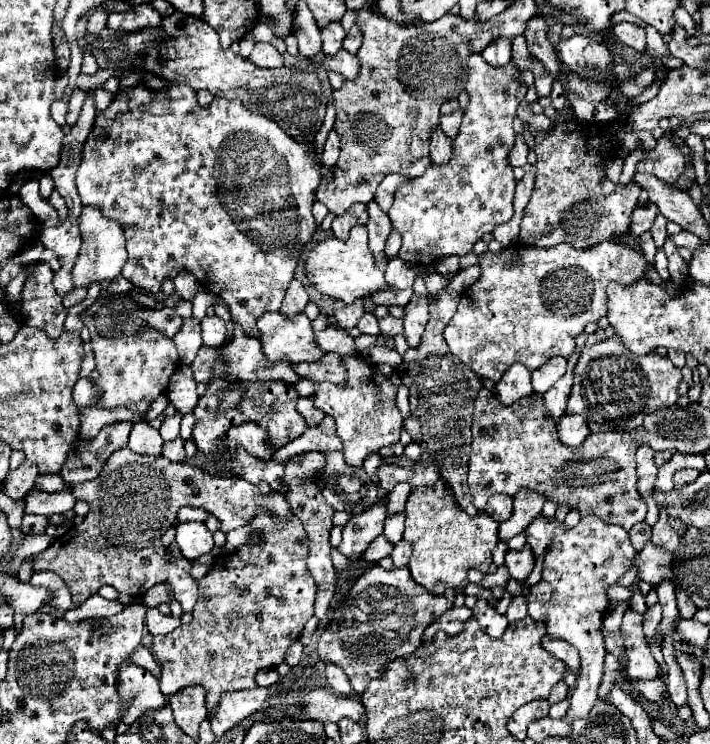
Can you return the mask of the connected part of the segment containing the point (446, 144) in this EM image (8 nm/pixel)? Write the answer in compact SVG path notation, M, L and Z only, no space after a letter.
M438 127L430 139L430 159L434 165L446 165L452 157L452 141Z

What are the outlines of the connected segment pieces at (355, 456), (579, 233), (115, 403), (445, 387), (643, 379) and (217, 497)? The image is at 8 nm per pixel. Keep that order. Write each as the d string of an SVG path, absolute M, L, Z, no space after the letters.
M346 355L342 357L346 365L346 381L342 385L334 385L322 381L316 385L312 399L314 407L322 413L330 415L336 421L336 435L344 443L344 457L350 467L362 467L364 459L372 451L380 451L382 447L390 447L400 441L402 421L396 407L396 387L388 375L384 375L376 365L362 359L362 355Z
M560 121L552 129L542 131L536 135L534 151L538 155L536 167L536 187L534 193L526 205L520 237L526 245L532 247L554 247L558 243L570 243L574 247L586 249L590 245L596 245L604 239L618 239L628 233L630 227L630 213L636 209L638 203L638 185L622 187L620 183L612 183L606 177L606 153L614 147L612 133L604 127L596 129L592 125L580 123L580 121Z
M84 317L84 325L92 335L92 349L96 355L96 369L92 371L94 385L102 387L102 399L96 407L114 409L128 403L136 403L140 399L158 399L166 393L170 375L178 367L178 351L172 339L154 333L154 329L146 329L146 333L136 333L134 337L120 337L118 341L106 341L106 337L98 337L94 333L94 325L90 325L90 317Z
M450 287L438 291L436 295L432 297L432 302L429 306L430 318L426 326L426 331L422 335L422 341L418 347L414 349L408 349L404 353L404 363L398 367L400 371L400 377L402 377L402 383L408 385L410 389L410 413L414 413L416 417L420 417L422 421L422 433L424 433L424 443L420 445L424 449L424 459L430 457L428 451L434 451L436 453L436 459L438 459L438 465L442 465L442 475L444 479L448 481L458 505L462 509L466 509L466 513L470 517L476 517L478 515L478 509L474 507L472 503L472 495L470 495L470 489L468 489L468 483L466 483L466 471L468 471L468 459L470 459L470 443L472 443L472 409L474 409L474 397L478 395L478 391L482 389L482 379L474 373L470 373L470 369L466 369L466 365L462 365L462 361L458 361L458 357L454 357L450 351L448 351L448 345L444 341L443 332L446 327L446 323L451 320L452 315L456 313L456 305L458 305L458 293L452 291Z
M612 335L596 345L584 345L574 367L574 385L566 413L582 415L592 433L632 431L642 425L644 415L674 405L680 383L682 371L676 369L668 357L660 357L658 353L638 357L624 347L618 335Z
M128 447L116 451L106 465L102 467L102 473L92 479L84 481L82 485L72 487L74 493L78 493L78 499L88 501L90 513L86 515L84 523L74 527L72 533L64 533L50 545L46 551L34 557L36 569L54 569L64 583L70 589L70 595L76 605L82 605L88 597L96 595L102 585L112 585L118 593L126 593L130 597L142 597L152 585L168 581L174 589L174 595L184 611L190 611L198 599L198 583L190 575L192 563L188 559L166 559L166 547L162 545L160 537L176 523L176 515L180 507L202 507L208 513L212 513L220 523L222 531L228 533L232 529L238 529L242 525L248 525L258 511L266 511L270 517L278 521L290 521L294 517L288 501L280 497L278 493L262 493L258 487L250 485L242 477L210 477L202 473L200 467L192 467L188 463L174 463L166 457L152 457L152 455L138 455L130 451Z

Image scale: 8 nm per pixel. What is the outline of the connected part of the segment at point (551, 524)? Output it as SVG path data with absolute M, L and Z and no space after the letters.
M542 515L526 529L528 545L534 555L544 555L542 581L530 587L528 615L534 621L542 621L546 631L570 641L580 651L580 673L576 687L570 691L570 709L566 713L568 723L582 719L590 713L598 699L598 685L602 679L602 665L606 657L604 637L600 633L602 619L608 611L606 587L614 585L634 563L636 551L630 545L628 531L618 525L598 521L598 517L582 517L574 529L566 529L556 519L546 521Z

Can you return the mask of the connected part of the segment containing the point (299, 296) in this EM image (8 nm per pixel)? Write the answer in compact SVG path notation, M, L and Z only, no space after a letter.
M294 279L294 281L290 283L290 287L288 287L288 291L286 291L286 297L284 297L284 301L282 301L280 313L290 319L290 317L302 313L304 307L306 307L306 303L308 303L308 293L306 293L304 285L302 285L298 279Z

